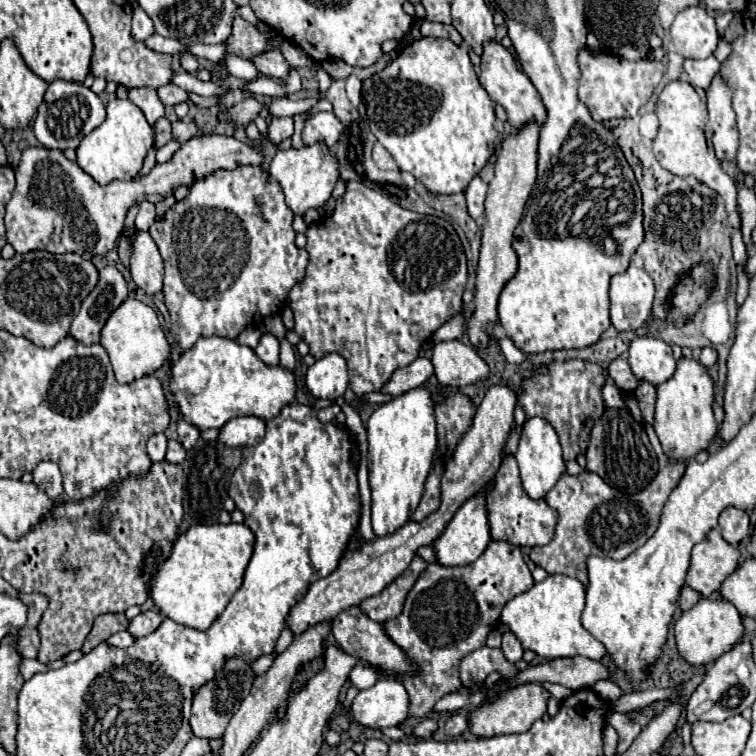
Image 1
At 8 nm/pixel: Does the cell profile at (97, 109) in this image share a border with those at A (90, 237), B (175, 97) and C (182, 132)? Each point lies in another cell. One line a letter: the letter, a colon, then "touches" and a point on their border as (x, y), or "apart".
A: touches (51, 148)
B: apart
C: apart

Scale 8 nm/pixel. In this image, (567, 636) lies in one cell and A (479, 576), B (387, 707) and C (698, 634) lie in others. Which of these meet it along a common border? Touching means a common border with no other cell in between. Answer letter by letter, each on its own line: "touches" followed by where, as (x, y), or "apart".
A: touches (510, 599)
B: apart
C: apart

